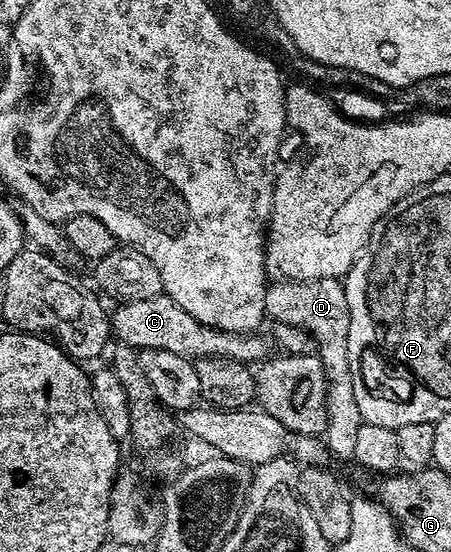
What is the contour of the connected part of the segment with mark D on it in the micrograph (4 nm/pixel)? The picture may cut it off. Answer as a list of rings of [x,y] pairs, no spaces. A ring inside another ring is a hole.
[[[337,277],[312,281],[283,279],[268,284],[265,307],[266,316],[271,321],[293,323],[293,327],[301,327],[315,340],[317,355],[321,359],[327,380],[325,447],[337,457],[354,458],[357,427],[365,422],[361,407],[357,407],[357,395],[353,393],[353,375],[349,367],[349,299],[344,282]]]

